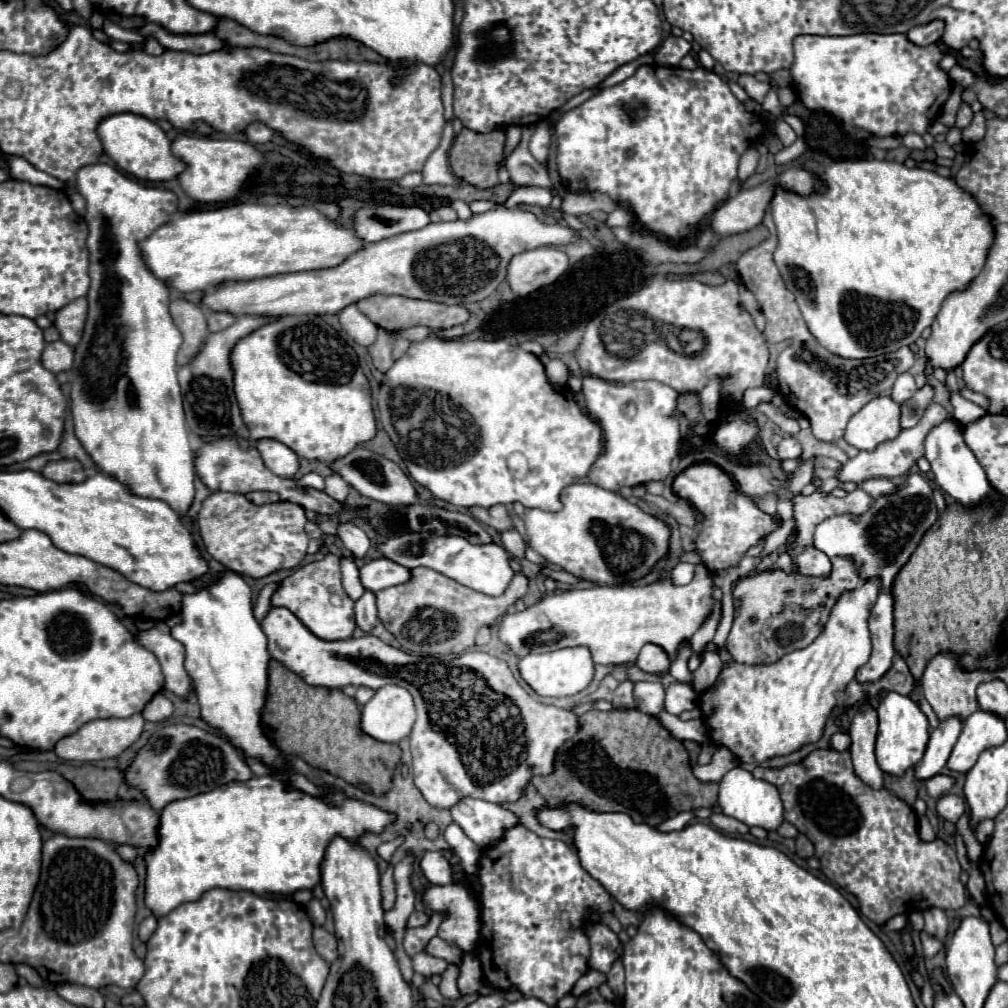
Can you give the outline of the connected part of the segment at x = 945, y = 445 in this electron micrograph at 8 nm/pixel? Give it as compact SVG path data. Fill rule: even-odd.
M947 418L943 420L943 424L937 424L935 428L931 428L931 432L927 432L925 436L923 446L925 446L925 458L931 464L937 486L949 496L953 496L955 500L959 500L963 506L979 504L983 498L987 498L993 492L981 464L977 462L975 454L967 448L963 440L963 428L955 418Z

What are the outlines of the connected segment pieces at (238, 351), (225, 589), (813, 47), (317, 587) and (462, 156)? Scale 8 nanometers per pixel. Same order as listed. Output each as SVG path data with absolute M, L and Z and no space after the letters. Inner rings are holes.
M315 314L283 316L281 320L261 326L235 344L231 364L235 372L235 396L251 440L273 438L289 446L301 458L331 464L339 460L339 456L347 456L347 452L359 444L369 442L377 432L369 380L357 362L355 350L333 326Z
M231 570L219 572L219 578L213 586L199 588L193 594L183 594L183 608L179 616L181 622L171 628L171 634L185 646L185 670L193 680L203 720L209 726L219 728L223 734L227 734L231 738L231 744L241 748L247 756L261 758L271 768L281 768L279 750L265 738L265 734L261 734L259 726L267 692L269 652L267 652L267 636L263 636L263 630L253 616L251 588L237 572Z
M803 34L793 40L795 60L791 64L793 90L809 110L821 110L833 118L867 130L873 136L905 136L909 132L925 134L929 124L939 116L941 106L951 94L951 78L939 66L943 52L937 44L917 46L907 34L855 34L855 36L811 36Z
M327 554L319 562L305 564L297 568L291 576L281 582L281 588L271 598L273 606L285 606L291 610L315 636L323 640L345 640L351 638L357 624L353 612L353 600L345 594L341 586L341 570L339 558L335 554Z
M463 128L457 138L453 140L453 146L449 148L449 164L453 174L475 186L475 188L493 188L497 186L497 172L503 164L503 150L505 150L505 132L503 130L495 130L495 132L487 132L487 134L479 134L479 132L471 132L469 128Z

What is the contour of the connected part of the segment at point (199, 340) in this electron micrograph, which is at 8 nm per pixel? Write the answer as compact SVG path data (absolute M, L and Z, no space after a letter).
M177 298L169 304L169 314L183 336L183 344L177 354L177 362L187 364L197 356L199 348L203 346L203 342L209 334L205 314L197 304L191 304L183 298Z

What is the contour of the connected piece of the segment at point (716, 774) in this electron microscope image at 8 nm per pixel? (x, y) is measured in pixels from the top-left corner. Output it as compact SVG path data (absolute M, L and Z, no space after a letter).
M717 746L717 748L715 748L715 754L713 754L713 758L711 758L711 762L705 764L705 766L701 766L701 764L693 766L693 774L695 774L701 782L711 782L711 780L719 782L719 780L731 770L731 766L733 766L733 762L731 762L729 758L735 758L733 752L731 752L729 748L719 748L719 746Z

